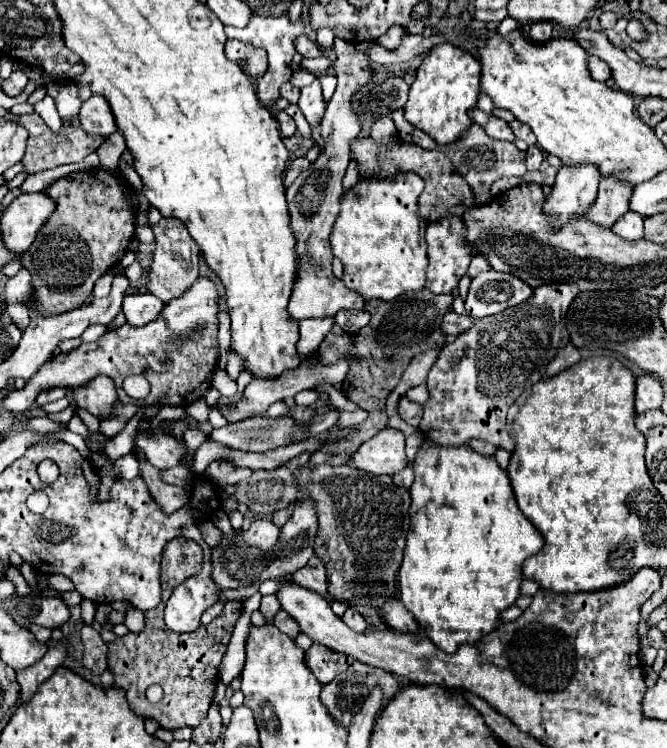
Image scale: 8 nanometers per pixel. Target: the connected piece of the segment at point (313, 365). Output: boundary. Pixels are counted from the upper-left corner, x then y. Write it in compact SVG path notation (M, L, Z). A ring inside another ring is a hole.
M337 324L329 330L329 336L325 336L325 340L319 344L317 352L313 358L307 358L299 368L295 370L289 370L289 372L283 372L281 376L277 376L277 380L259 380L255 378L245 390L245 398L237 404L235 410L229 410L227 406L221 408L221 414L227 418L227 422L237 422L237 420L243 420L243 418L251 418L255 414L261 414L265 412L273 402L277 400L283 400L287 396L295 396L297 392L305 390L305 388L315 388L319 384L341 384L349 372L349 364L353 364L353 360L349 360L349 356L345 356L345 352L349 352L353 344L353 338L347 334L347 332L341 332L337 328Z

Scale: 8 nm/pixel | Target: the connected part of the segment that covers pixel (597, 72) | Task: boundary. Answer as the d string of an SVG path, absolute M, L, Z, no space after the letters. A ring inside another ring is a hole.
M595 56L589 58L589 72L591 72L593 80L605 82L605 80L611 78L611 68L609 68L603 60L599 60L599 58L595 58Z

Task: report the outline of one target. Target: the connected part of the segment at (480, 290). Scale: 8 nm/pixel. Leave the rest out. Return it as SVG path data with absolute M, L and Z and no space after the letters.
M487 270L473 278L465 300L465 310L473 318L491 316L505 308L525 302L533 294L533 288L515 276Z

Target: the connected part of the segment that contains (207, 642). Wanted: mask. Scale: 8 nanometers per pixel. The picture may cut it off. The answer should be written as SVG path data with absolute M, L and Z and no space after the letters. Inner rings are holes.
M227 602L223 614L211 624L201 624L189 634L177 634L165 626L165 606L159 604L155 610L147 612L147 626L143 632L129 632L127 636L109 642L109 668L115 674L115 686L121 686L127 692L133 712L141 718L155 718L161 728L167 730L197 726L207 716L207 710L213 702L217 688L217 668L227 650L233 624L237 622L241 608L241 602ZM151 684L161 684L165 692L163 700L157 704L149 704L145 698L145 690Z

